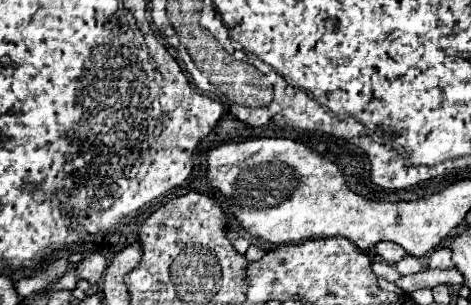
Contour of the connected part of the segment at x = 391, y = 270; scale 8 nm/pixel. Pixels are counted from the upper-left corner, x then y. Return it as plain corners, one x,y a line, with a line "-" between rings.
373,262
373,272
377,278
385,278
387,282
395,282
401,274
395,270
395,266
387,262

